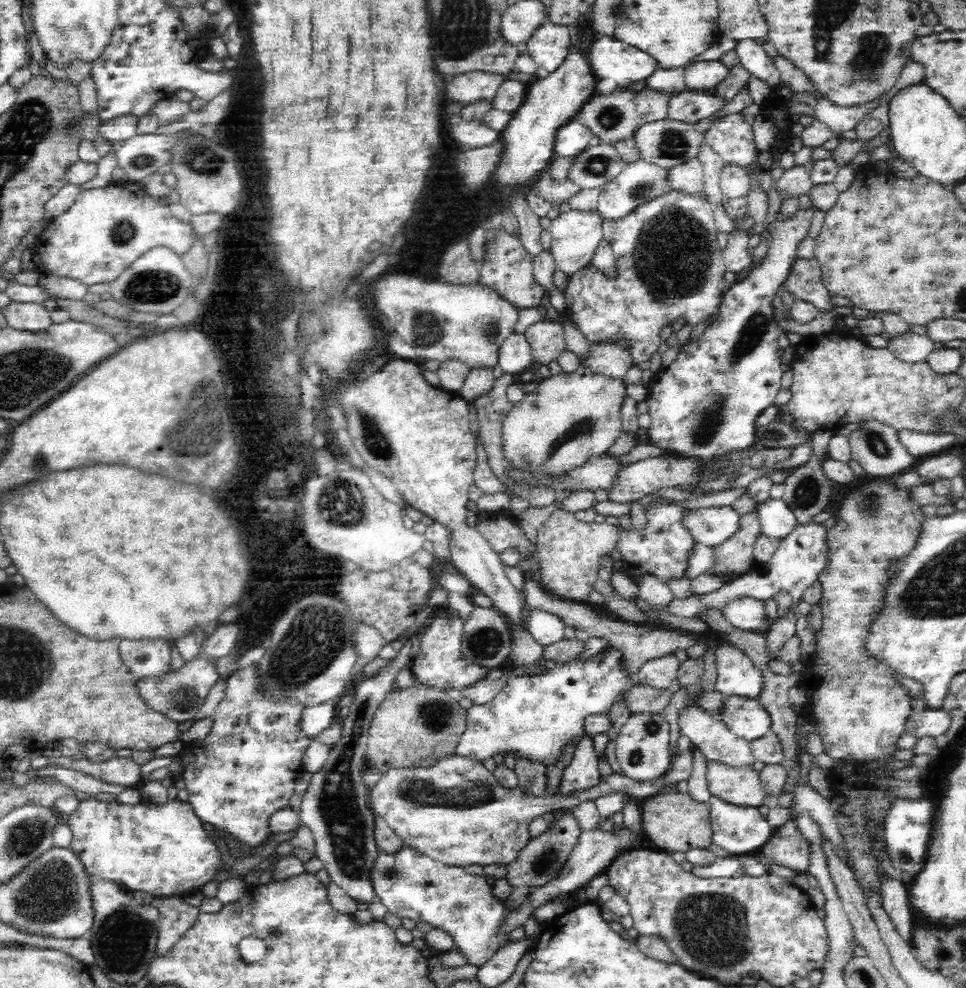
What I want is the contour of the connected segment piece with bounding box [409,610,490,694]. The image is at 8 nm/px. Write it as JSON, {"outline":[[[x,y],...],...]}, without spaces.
{"outline":[[[455,610],[450,612],[450,616],[446,614],[444,618],[436,617],[434,622],[424,626],[424,630],[421,630],[420,638],[418,638],[420,652],[416,658],[412,659],[412,666],[409,668],[417,684],[453,694],[472,686],[478,680],[486,679],[485,674],[490,670],[471,665],[463,658],[461,652],[462,634],[463,625],[460,623],[458,613]]]}

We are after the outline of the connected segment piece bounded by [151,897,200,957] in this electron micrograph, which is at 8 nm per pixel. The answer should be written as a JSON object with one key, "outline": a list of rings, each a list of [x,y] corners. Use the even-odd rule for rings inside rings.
{"outline":[[[183,898],[153,899],[151,905],[159,910],[155,955],[162,957],[195,923],[200,912],[199,908],[190,906]]]}

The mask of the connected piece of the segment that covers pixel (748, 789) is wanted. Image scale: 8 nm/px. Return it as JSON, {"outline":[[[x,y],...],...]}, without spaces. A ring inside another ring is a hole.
{"outline":[[[706,762],[706,784],[710,794],[736,806],[753,806],[758,809],[768,796],[762,788],[760,772],[753,766],[727,766],[722,762]]]}

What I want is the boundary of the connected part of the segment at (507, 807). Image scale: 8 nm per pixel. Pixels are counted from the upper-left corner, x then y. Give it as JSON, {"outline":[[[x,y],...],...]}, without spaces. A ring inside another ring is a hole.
{"outline":[[[692,751],[680,754],[671,772],[656,780],[636,782],[624,773],[616,772],[601,777],[596,786],[551,797],[526,794],[519,785],[505,787],[483,766],[483,762],[452,754],[428,767],[393,767],[386,770],[380,780],[368,789],[367,803],[371,812],[384,818],[404,845],[418,849],[436,862],[459,867],[470,864],[506,866],[514,862],[531,841],[528,828],[534,818],[546,812],[570,810],[579,802],[594,801],[616,792],[631,794],[640,800],[656,795],[662,787],[691,778],[694,769]]]}

